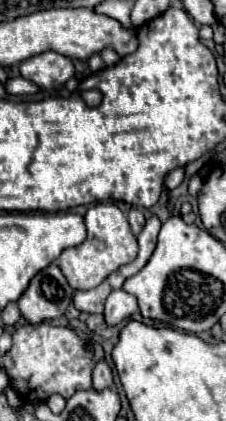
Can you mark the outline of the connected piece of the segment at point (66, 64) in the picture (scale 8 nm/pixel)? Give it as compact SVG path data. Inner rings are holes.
M46 51L22 61L20 75L42 89L54 89L54 85L60 87L74 75L74 65L68 57Z

